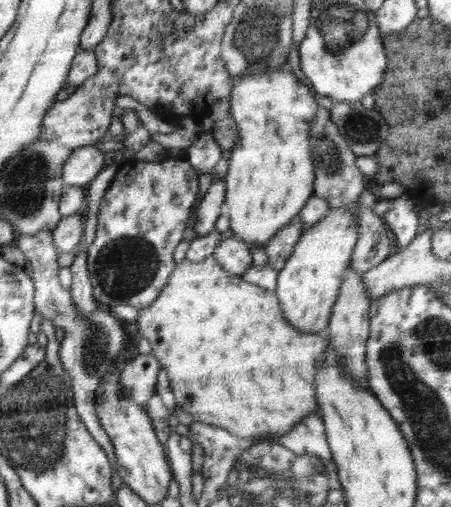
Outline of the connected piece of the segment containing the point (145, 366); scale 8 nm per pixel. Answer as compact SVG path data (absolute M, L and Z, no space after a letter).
M152 353L138 354L120 372L118 380L121 390L135 403L145 406L150 397L157 394L156 385L160 365Z

